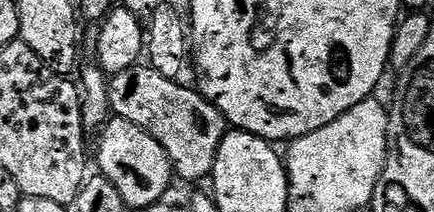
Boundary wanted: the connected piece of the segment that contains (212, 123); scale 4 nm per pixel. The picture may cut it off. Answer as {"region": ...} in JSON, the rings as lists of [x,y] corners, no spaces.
{"region":[[[138,64],[114,75],[110,79],[107,91],[112,115],[129,120],[137,124],[137,128],[149,132],[149,136],[153,136],[153,140],[157,140],[157,144],[165,148],[174,173],[178,177],[180,174],[187,182],[199,182],[210,175],[213,164],[217,160],[217,148],[221,148],[221,140],[227,135],[229,123],[212,102],[203,98],[198,89],[182,86],[173,80],[165,80],[156,70],[152,70],[150,65]]]}

